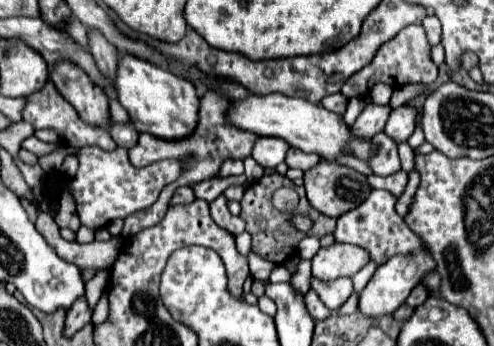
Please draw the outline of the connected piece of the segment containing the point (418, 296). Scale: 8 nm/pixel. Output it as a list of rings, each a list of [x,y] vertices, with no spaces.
[[[419,283],[419,285],[417,285],[413,291],[411,291],[411,295],[407,297],[405,303],[407,303],[407,305],[421,305],[421,303],[423,303],[427,297],[429,297],[427,289],[425,289],[425,287]]]

